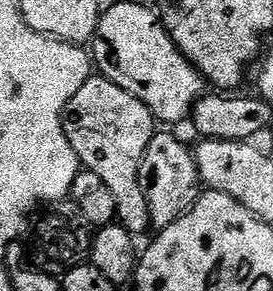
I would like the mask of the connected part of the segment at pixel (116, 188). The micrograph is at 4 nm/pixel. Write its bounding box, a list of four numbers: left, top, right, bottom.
[63,74,155,238]

